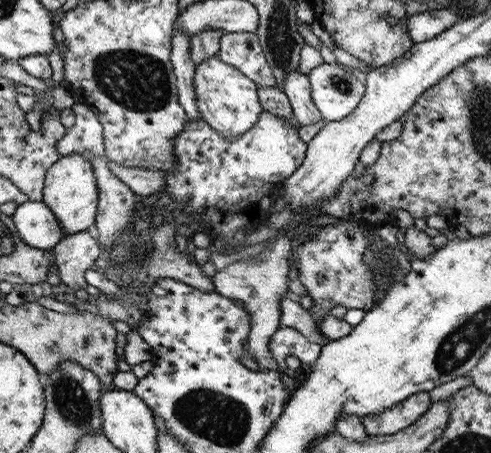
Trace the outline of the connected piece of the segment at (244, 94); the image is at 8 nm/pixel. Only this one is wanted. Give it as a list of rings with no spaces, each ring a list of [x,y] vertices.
[[[210,56],[196,66],[194,96],[203,120],[226,138],[240,137],[249,132],[263,111],[258,98],[258,85],[234,66],[222,62],[218,56]]]

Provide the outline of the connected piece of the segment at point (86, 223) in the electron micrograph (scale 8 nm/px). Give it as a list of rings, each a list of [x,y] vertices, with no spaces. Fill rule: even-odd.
[[[81,154],[62,156],[46,174],[42,203],[56,216],[64,237],[87,231],[95,224],[97,214],[98,180],[94,179],[92,166]]]

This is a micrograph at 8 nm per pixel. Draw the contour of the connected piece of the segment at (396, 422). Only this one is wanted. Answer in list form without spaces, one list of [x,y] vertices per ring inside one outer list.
[[[430,391],[416,393],[392,408],[362,417],[362,426],[364,426],[366,434],[393,435],[414,424],[429,410],[430,404],[432,404],[430,394]]]

